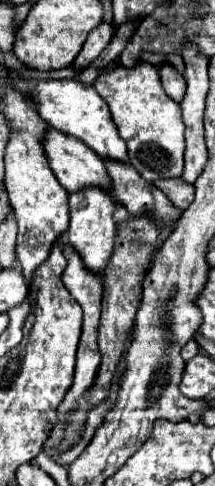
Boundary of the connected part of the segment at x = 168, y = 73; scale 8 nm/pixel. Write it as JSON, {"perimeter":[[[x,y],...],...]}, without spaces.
{"perimeter":[[[165,64],[161,70],[161,82],[163,82],[163,90],[179,104],[187,92],[187,82],[185,78],[171,66],[171,64]]]}

